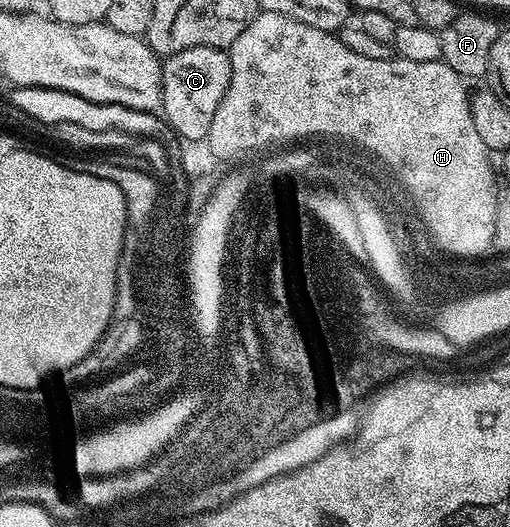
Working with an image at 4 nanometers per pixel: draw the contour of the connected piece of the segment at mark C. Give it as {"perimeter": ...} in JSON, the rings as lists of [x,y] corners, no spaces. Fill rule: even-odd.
{"perimeter":[[[204,46],[187,48],[187,52],[175,52],[161,63],[161,110],[164,120],[181,139],[195,141],[209,137],[211,120],[219,109],[219,100],[223,100],[227,92],[227,84],[231,84],[231,60],[225,50]]]}

